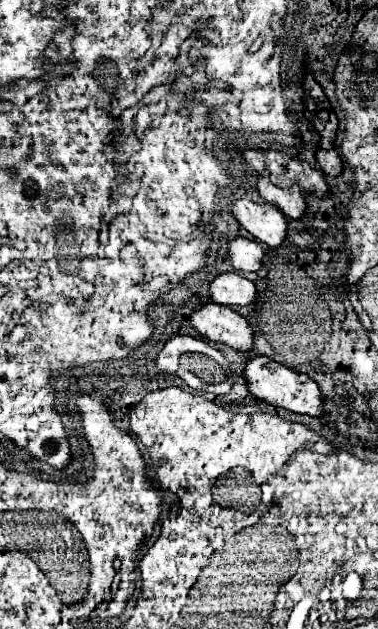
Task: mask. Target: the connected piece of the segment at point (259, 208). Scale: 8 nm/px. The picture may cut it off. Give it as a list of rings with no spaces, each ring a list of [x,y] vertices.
[[[239,199],[233,203],[233,215],[255,239],[269,245],[271,249],[281,247],[287,241],[287,217],[277,205]]]

